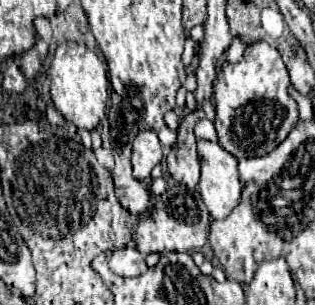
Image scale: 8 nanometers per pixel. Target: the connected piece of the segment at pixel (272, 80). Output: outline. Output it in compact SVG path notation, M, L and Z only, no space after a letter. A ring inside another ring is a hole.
M263 40L249 44L237 64L225 60L213 84L219 146L229 150L229 154L233 154L237 160L259 158L273 152L299 120L297 102L289 94L289 86L291 80L281 54Z

